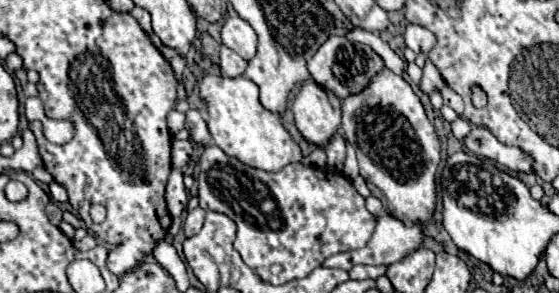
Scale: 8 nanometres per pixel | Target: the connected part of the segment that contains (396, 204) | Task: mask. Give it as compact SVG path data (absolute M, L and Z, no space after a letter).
M384 69L360 95L350 95L342 101L342 131L356 149L360 175L364 177L370 193L382 201L384 211L404 225L430 223L436 209L434 175L440 163L440 141L412 87L400 75Z

